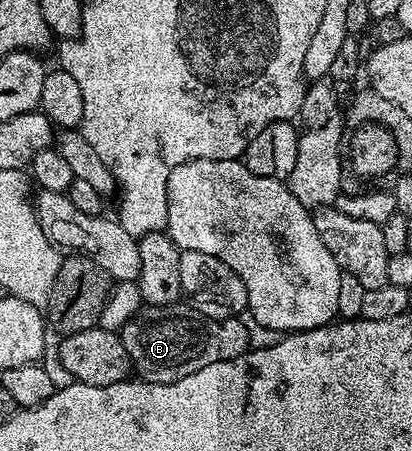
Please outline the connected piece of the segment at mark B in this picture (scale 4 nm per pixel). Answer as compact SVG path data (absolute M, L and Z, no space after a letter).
M187 304L144 305L123 325L118 336L125 344L125 352L129 352L132 371L142 381L157 384L176 382L201 372L201 368L209 368L209 364L233 360L247 353L251 346L249 332L245 332L245 324L238 316L205 318Z

